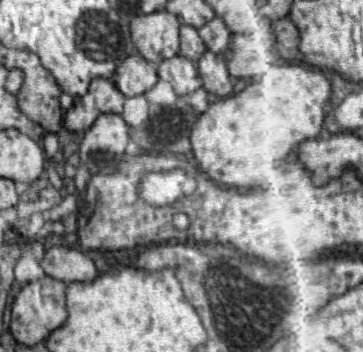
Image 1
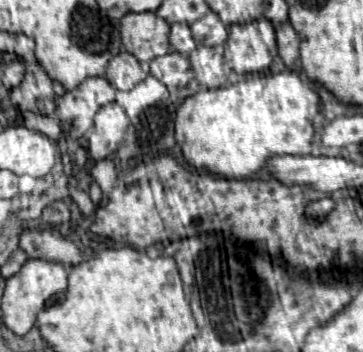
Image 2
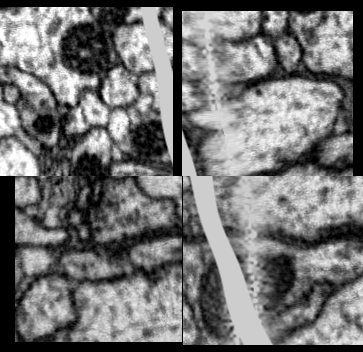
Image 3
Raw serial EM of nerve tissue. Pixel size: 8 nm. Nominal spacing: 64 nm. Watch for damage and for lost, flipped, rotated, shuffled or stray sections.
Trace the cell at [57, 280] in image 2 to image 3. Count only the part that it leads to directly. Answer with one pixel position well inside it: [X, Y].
[45, 309]

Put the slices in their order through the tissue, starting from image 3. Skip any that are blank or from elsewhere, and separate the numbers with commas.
3, 1, 2

